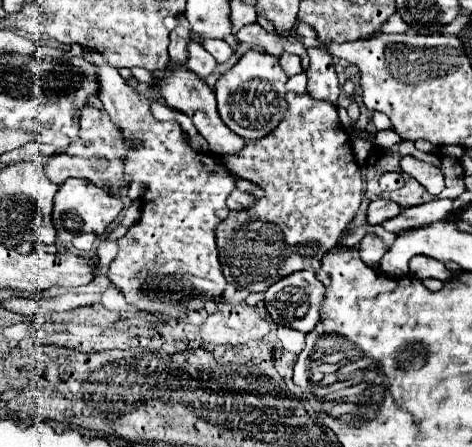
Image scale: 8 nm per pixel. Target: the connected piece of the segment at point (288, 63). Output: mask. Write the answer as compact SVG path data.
M283 53L283 55L281 55L281 65L283 65L283 69L287 71L289 77L303 73L303 65L301 65L301 59L299 59L297 55Z

